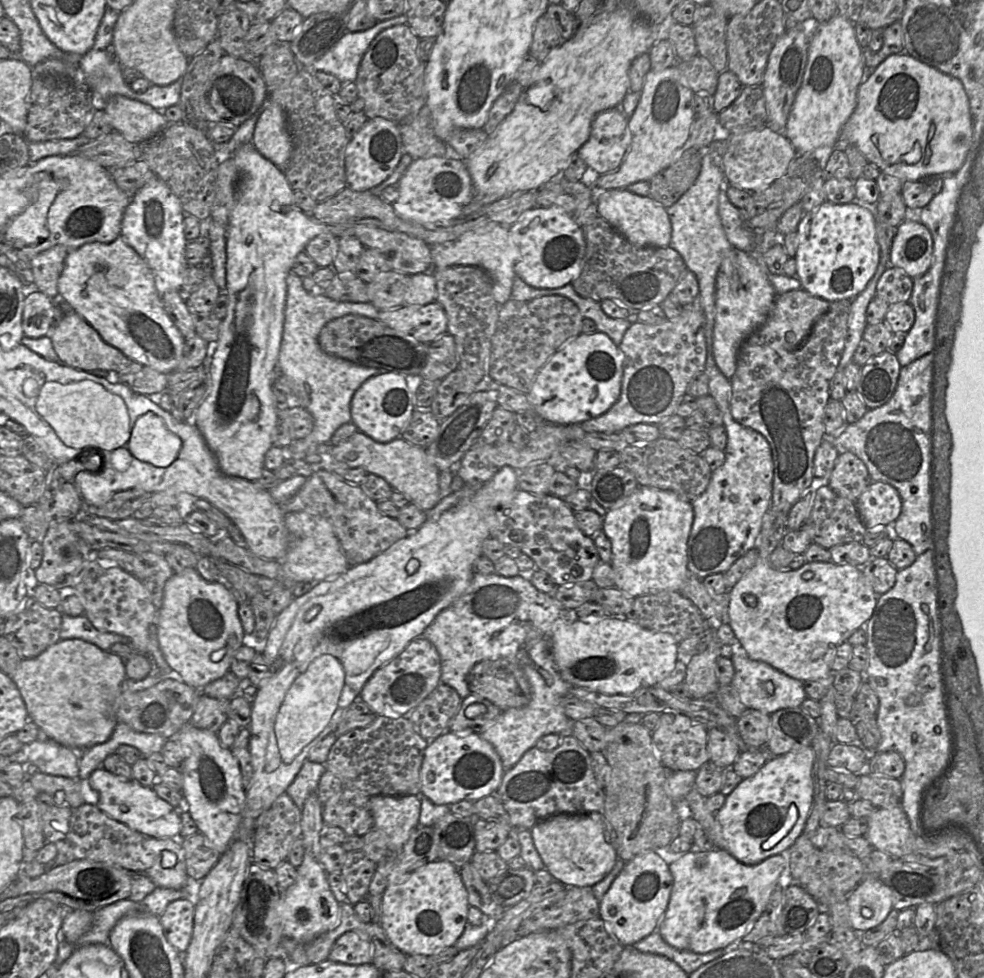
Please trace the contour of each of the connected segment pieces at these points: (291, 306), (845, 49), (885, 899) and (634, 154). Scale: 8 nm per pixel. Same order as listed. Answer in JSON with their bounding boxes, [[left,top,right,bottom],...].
[[278,273,387,459],[784,13,864,152],[846,875,893,932],[581,65,695,190]]

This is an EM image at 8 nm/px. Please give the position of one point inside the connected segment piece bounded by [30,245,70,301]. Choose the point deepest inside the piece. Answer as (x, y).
(47, 266)

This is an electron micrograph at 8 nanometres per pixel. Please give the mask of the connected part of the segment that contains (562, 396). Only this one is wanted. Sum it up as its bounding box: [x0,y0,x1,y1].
[527,333,623,424]

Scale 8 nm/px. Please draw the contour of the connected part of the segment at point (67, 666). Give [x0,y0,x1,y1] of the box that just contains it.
[10,639,127,750]

